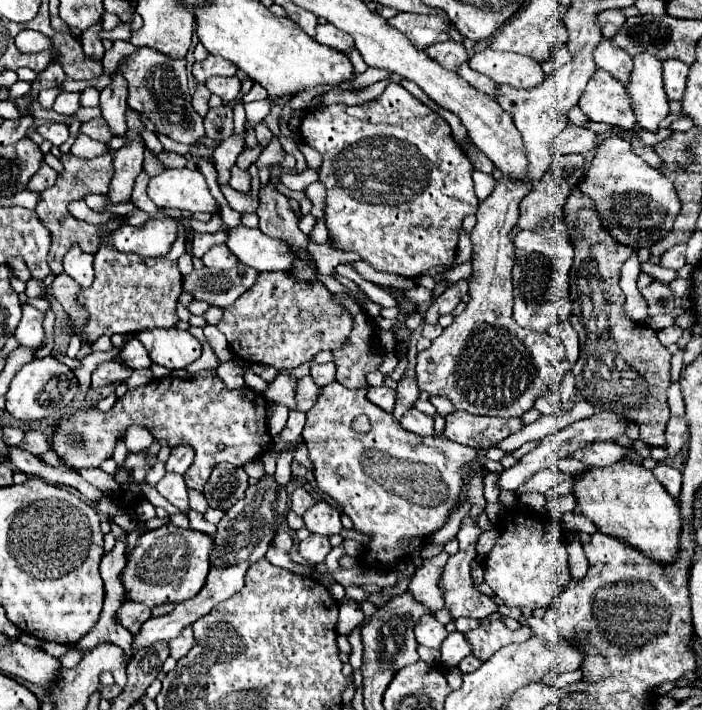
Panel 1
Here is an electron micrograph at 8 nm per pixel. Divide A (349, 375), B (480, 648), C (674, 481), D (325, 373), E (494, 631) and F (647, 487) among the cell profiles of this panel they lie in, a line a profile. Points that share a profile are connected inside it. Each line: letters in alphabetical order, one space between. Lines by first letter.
A
B E
C
D
F

